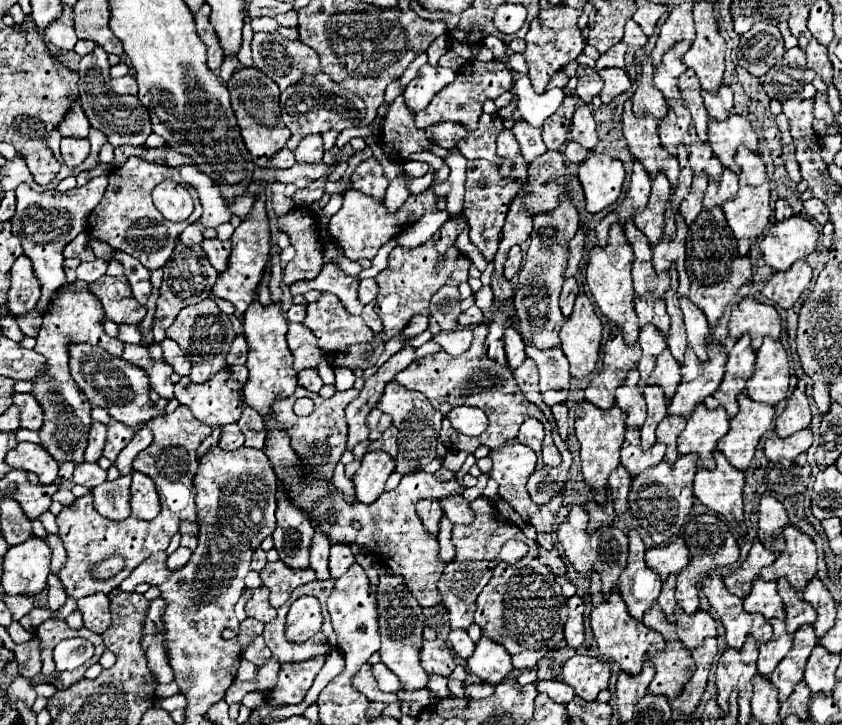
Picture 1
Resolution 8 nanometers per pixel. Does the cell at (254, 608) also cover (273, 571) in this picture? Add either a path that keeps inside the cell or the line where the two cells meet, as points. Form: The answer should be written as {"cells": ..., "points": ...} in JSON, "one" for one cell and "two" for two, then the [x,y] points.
{"cells":"two","points":[[263,585],[266,586],[266,588],[268,588],[269,590],[269,603],[275,609],[277,609]]}

